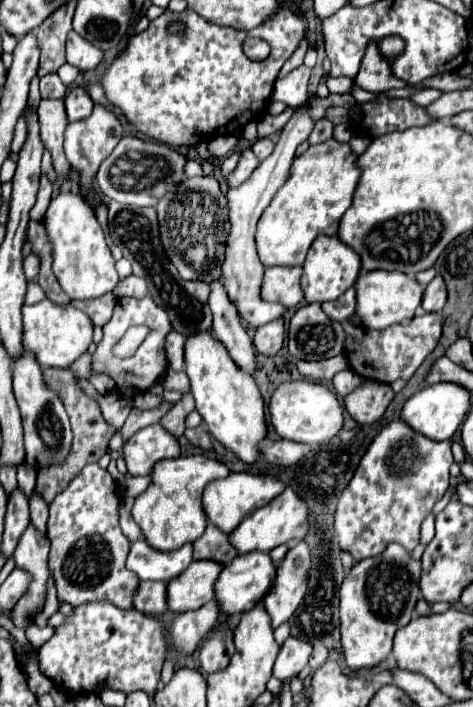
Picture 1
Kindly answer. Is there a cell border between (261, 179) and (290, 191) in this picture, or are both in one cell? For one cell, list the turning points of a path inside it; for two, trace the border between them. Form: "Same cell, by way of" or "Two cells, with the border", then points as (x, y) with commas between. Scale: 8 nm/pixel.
Two cells, with the border (255, 236), (260, 217), (264, 214), (276, 191), (284, 185), (285, 180), (288, 180), (288, 175), (295, 159)

